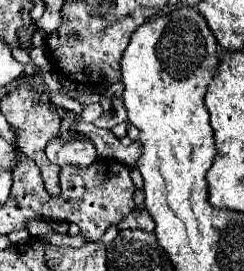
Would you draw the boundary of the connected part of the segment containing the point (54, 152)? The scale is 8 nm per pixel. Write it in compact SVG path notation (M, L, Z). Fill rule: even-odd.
M69 131L71 133L71 139L69 141L63 141L63 137L55 137L51 139L51 143L47 143L45 151L47 151L47 157L51 163L63 167L67 163L73 163L73 165L91 165L95 159L97 159L97 151L93 147L93 143L81 135L79 131Z

